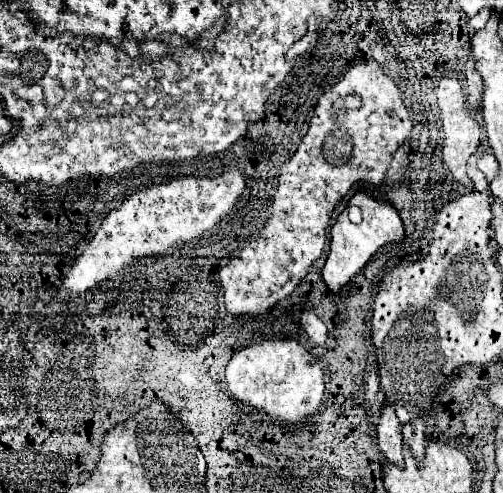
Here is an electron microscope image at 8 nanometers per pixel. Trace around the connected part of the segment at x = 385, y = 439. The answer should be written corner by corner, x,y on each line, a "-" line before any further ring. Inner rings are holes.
385,404
379,416
377,424
377,444
379,450
385,454
385,458
397,466
401,466
401,450
403,450
403,438
401,438
401,422
395,416
393,406

